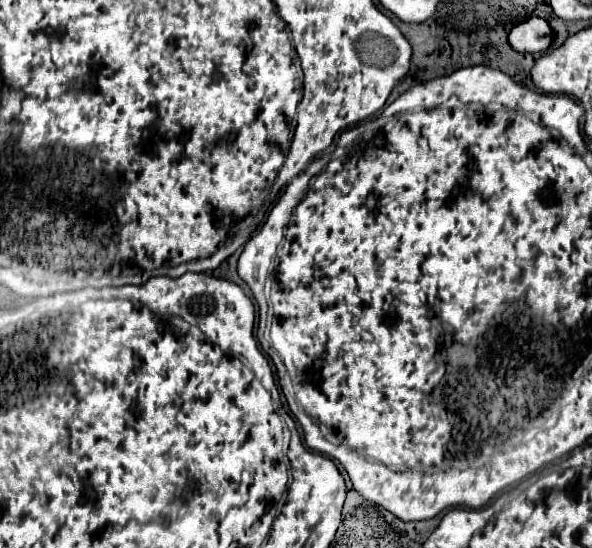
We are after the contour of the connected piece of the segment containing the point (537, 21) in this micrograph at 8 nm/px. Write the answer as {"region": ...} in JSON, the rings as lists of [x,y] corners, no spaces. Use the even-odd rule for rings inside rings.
{"region":[[[530,17],[510,31],[510,45],[522,53],[544,53],[552,45],[552,27],[546,19]]]}

